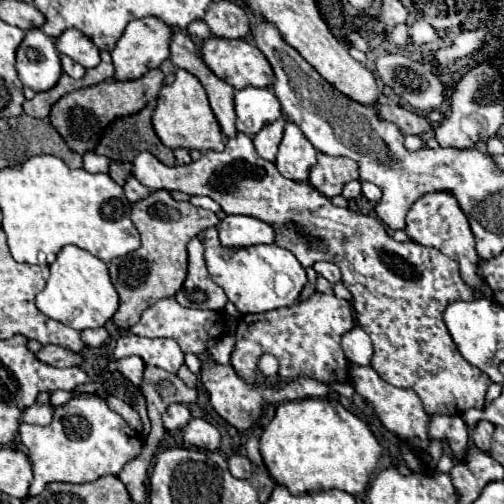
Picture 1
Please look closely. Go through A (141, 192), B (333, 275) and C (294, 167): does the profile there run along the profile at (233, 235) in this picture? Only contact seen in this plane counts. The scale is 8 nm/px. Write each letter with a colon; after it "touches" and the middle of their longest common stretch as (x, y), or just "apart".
A: apart
B: apart
C: apart

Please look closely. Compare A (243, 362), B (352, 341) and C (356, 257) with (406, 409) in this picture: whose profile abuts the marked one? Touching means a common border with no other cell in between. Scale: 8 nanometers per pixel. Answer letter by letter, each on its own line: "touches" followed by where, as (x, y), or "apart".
A: touches (348, 372)
B: touches (359, 364)
C: touches (401, 387)

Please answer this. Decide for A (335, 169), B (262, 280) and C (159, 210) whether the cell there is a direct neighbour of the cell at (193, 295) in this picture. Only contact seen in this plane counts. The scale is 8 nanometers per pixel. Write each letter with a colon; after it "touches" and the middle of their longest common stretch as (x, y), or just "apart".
A: apart
B: touches (210, 274)
C: touches (187, 265)

